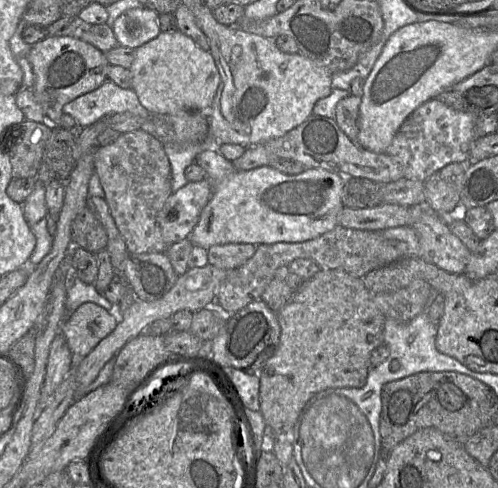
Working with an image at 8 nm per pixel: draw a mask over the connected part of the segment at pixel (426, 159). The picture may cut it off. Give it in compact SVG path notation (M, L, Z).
M437 98L430 99L419 106L398 129L386 153L398 158L405 167L405 178L425 182L436 171L451 163L467 163L472 142L475 140L474 128L477 117L445 105Z

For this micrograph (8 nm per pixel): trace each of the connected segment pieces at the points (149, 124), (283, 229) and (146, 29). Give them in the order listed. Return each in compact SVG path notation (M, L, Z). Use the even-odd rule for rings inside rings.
M108 79L96 90L79 96L63 107L63 113L72 116L78 128L90 126L107 116L124 112L144 118L141 129L156 137L151 113L140 103L135 91L123 89Z
M207 148L200 152L195 162L205 170L206 179L211 183L213 192L188 237L193 245L208 250L211 246L228 243L257 246L277 242L303 242L317 238L338 225L338 217L344 208L342 197L345 177L336 171L308 168L299 174L288 175L271 166L239 170L216 148Z
M147 7L125 11L113 24L118 44L136 49L156 38L161 32L158 14Z

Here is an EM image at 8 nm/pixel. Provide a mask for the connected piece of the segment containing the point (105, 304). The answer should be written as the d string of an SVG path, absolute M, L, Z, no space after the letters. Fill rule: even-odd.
M73 276L72 285L67 289L65 303L67 315L86 302L93 302L106 309L115 317L117 323L122 321L123 313L118 305L112 305L103 294L97 291L94 284L84 283L78 277Z

